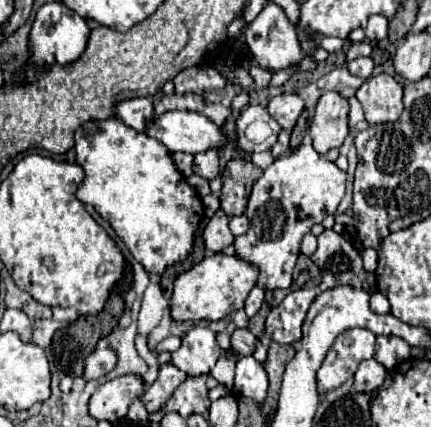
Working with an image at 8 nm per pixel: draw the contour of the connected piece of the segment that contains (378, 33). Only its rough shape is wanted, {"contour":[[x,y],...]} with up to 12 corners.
{"contour":[[371,16],[365,26],[367,40],[387,36],[387,18]]}

